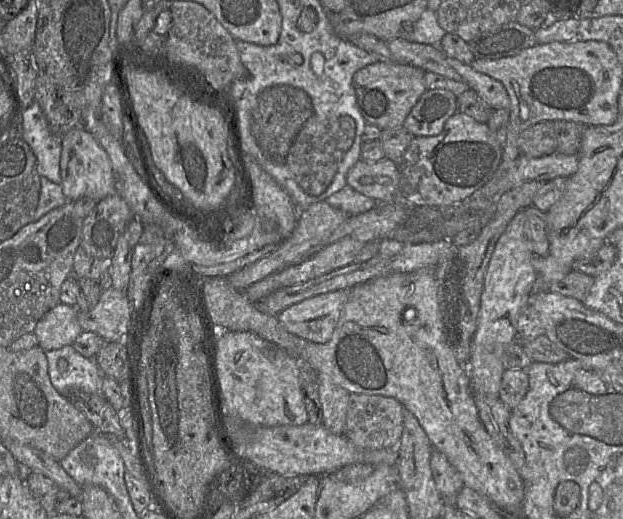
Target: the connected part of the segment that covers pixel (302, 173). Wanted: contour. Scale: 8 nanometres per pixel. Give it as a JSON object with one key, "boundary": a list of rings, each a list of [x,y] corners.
{"boundary":[[[314,114],[307,120],[285,160],[297,184],[307,194],[319,196],[329,187],[341,161],[354,142],[355,133],[356,124],[350,116],[326,118]]]}

